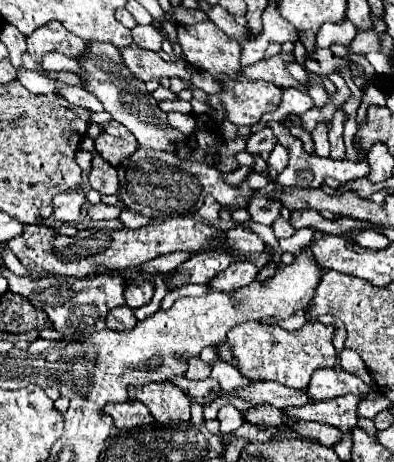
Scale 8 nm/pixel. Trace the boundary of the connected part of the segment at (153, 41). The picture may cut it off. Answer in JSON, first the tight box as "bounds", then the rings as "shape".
{"bounds":[132,25,162,51],"shape":[[[136,25],[132,29],[132,37],[134,43],[142,49],[150,49],[150,51],[160,51],[162,47],[162,37],[156,25]]]}

